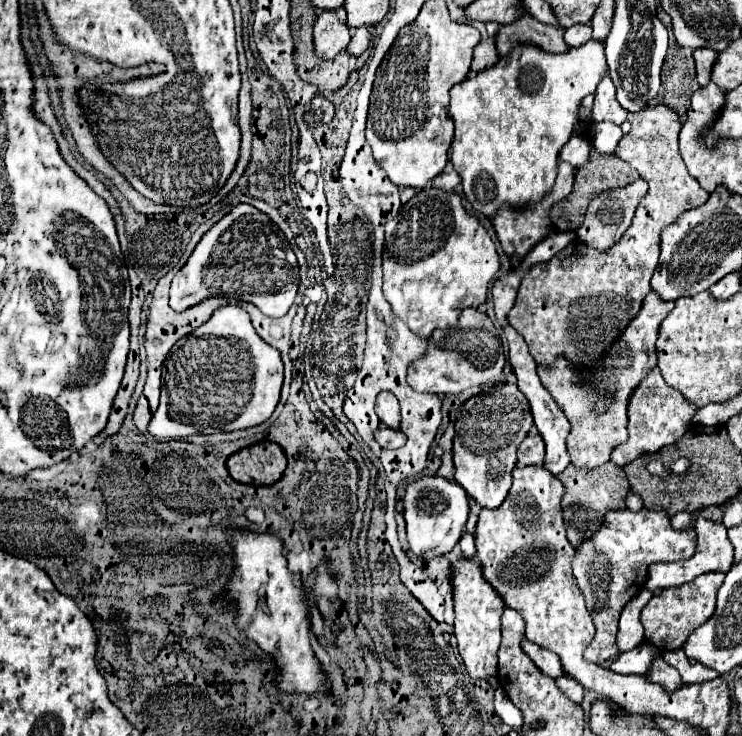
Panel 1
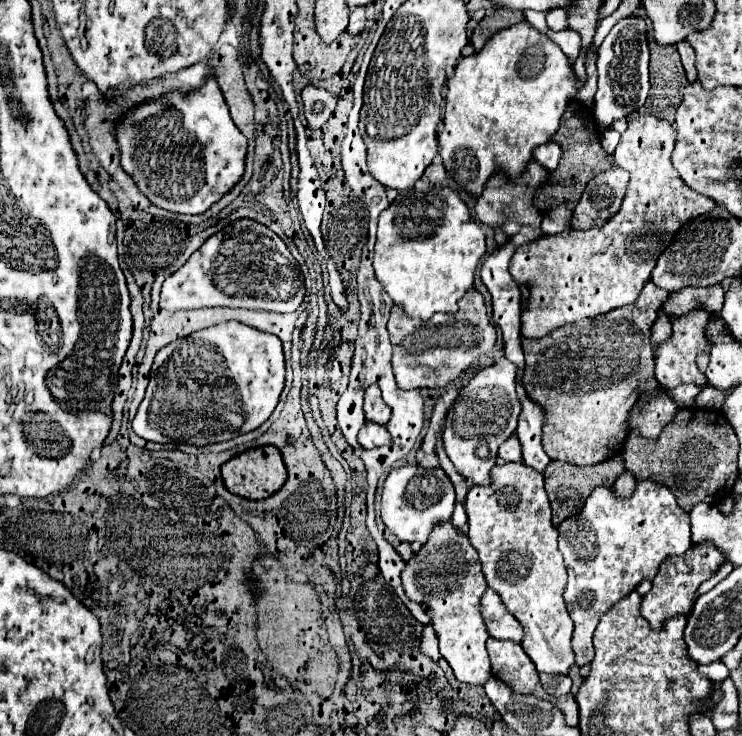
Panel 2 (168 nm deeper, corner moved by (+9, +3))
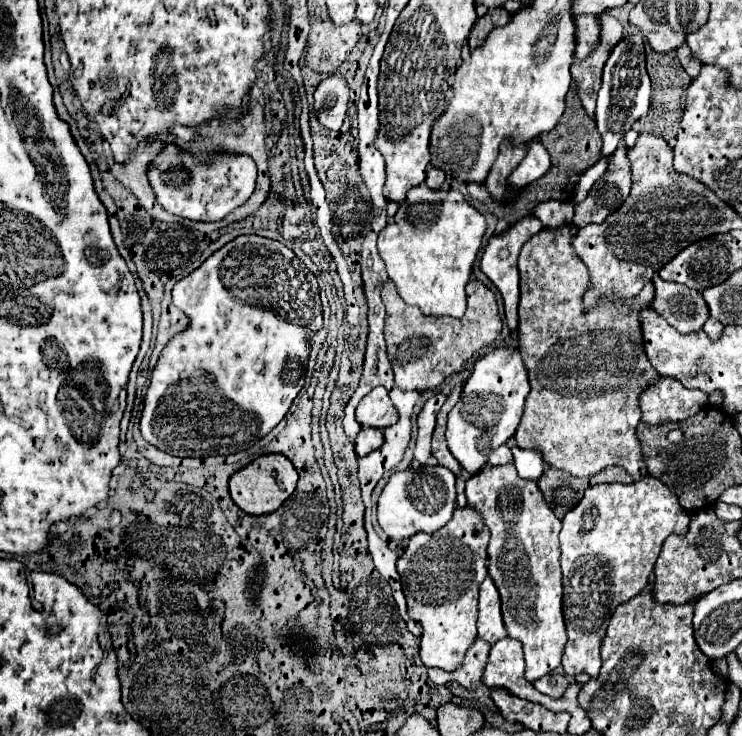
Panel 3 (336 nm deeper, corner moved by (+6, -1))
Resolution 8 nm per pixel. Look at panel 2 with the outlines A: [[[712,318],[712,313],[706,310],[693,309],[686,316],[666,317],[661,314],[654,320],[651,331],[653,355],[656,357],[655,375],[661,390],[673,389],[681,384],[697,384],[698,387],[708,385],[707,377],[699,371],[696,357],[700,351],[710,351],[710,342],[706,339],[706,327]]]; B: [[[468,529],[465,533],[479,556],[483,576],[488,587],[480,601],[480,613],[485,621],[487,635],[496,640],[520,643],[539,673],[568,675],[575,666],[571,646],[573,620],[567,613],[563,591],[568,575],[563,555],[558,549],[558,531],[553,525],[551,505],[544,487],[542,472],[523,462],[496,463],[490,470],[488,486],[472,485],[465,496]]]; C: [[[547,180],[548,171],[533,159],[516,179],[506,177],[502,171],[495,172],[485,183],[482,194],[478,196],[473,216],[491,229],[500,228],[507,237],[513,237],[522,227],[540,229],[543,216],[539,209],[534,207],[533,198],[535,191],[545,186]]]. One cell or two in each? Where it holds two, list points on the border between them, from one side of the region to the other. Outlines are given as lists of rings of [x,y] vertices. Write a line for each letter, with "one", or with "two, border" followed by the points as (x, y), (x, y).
A: two, border (668, 318), (671, 331), (669, 336), (657, 347), (655, 356)
B: two, border (488, 587), (498, 595), (504, 607), (520, 624), (522, 629), (520, 643)
C: one

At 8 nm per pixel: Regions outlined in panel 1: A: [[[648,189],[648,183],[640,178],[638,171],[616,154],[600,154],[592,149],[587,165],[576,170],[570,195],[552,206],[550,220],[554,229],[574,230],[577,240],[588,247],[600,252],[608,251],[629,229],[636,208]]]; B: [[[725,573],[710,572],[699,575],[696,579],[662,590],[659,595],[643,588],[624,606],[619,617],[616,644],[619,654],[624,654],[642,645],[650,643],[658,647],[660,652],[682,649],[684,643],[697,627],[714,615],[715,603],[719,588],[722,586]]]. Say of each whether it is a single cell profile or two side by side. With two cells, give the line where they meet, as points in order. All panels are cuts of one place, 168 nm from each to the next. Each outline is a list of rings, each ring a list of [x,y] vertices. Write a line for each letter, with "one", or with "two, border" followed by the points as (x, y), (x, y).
A: two, border (640, 179), (597, 194), (587, 205), (581, 224), (573, 229)
B: two, border (653, 594), (639, 614), (639, 620), (643, 629), (643, 639), (645, 641)

